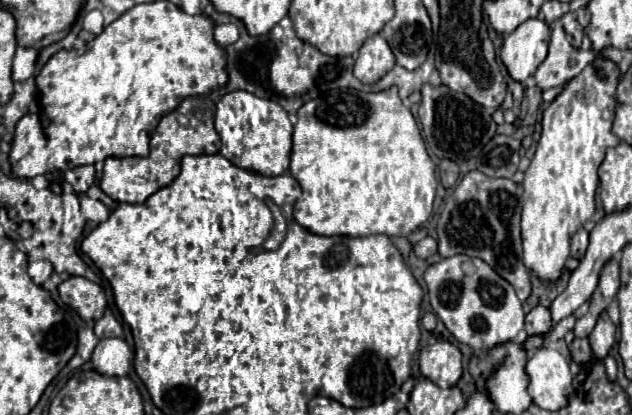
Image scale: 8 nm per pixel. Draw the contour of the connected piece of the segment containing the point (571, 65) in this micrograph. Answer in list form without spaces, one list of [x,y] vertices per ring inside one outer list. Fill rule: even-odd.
[[[555,26],[551,32],[549,54],[537,68],[535,82],[541,90],[561,86],[577,76],[596,57],[597,53],[593,50],[573,48],[565,36],[565,30],[561,26]]]

